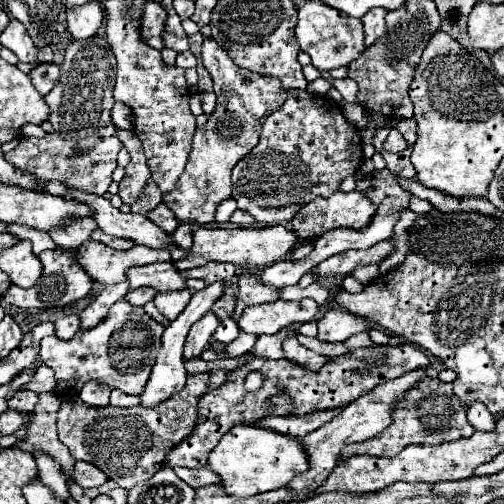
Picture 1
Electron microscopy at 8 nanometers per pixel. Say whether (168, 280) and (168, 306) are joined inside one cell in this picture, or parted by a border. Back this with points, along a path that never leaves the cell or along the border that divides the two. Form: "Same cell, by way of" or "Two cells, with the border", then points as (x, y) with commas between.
Two cells, with the border (156, 293), (169, 293), (188, 289)

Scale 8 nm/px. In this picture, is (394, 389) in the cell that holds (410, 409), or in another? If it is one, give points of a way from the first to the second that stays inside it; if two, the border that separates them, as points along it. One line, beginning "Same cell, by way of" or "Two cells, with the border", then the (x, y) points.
Two cells, with the border (365, 440), (378, 436), (385, 428), (391, 425), (394, 407), (397, 407), (400, 401), (404, 401), (407, 392), (410, 392), (422, 379), (427, 377)

